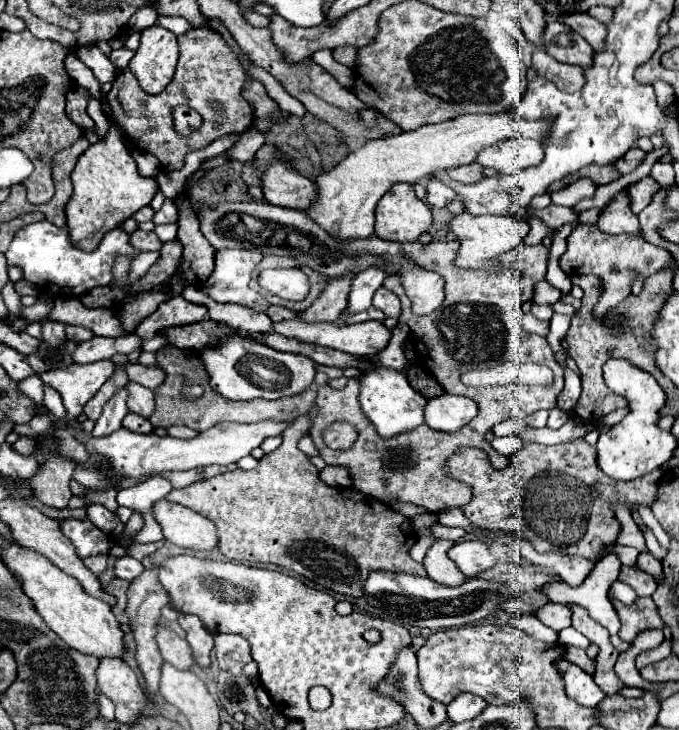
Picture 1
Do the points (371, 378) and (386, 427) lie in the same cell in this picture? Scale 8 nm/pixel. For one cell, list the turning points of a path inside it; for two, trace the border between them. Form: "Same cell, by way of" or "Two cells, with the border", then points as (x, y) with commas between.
Same cell, by way of (388, 396)

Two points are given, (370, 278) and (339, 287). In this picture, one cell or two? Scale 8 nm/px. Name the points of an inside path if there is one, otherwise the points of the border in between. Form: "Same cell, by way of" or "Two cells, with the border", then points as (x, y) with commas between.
Two cells, with the border (347, 309), (348, 296), (355, 275)

